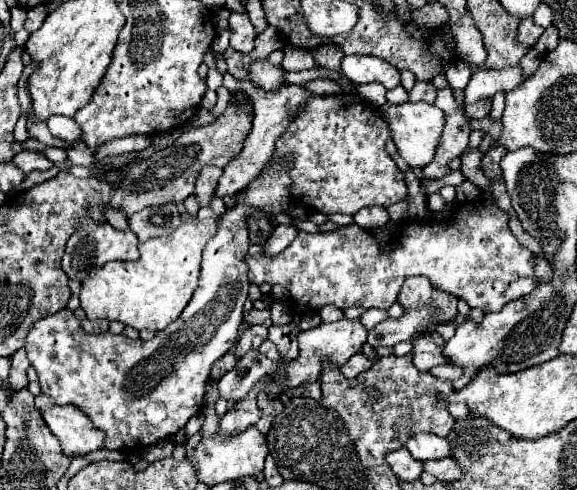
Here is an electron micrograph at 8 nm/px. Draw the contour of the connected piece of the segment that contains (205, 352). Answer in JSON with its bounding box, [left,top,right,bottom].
[26,158,292,452]

